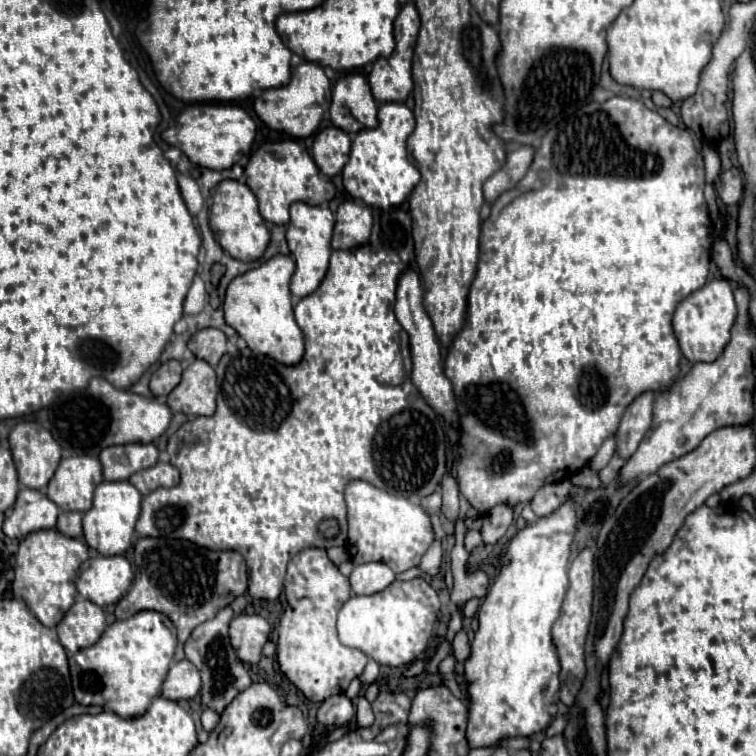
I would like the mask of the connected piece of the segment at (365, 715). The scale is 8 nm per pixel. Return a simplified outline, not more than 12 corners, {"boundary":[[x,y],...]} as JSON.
{"boundary":[[357,700],[356,727],[369,727],[375,716],[371,703]]}

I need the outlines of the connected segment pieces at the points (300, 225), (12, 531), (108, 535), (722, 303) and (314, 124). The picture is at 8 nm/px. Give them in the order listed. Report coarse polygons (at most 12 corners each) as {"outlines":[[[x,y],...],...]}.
{"outlines":[[[290,206],[286,242],[294,296],[312,294],[328,270],[334,214]],[[22,488],[2,532],[24,538],[54,528],[58,506],[40,490]],[[100,482],[82,516],[86,544],[102,556],[132,544],[140,492]],[[724,278],[704,284],[674,312],[686,360],[716,360],[738,312]],[[302,62],[256,98],[258,118],[294,138],[316,132],[330,80]]]}

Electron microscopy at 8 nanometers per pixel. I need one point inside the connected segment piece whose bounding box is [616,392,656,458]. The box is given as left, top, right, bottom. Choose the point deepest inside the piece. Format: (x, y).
(637, 419)

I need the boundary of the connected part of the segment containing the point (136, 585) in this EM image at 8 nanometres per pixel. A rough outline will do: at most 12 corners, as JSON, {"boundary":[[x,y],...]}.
{"boundary":[[140,538],[124,620],[154,610],[190,632],[248,586],[240,552]]}

